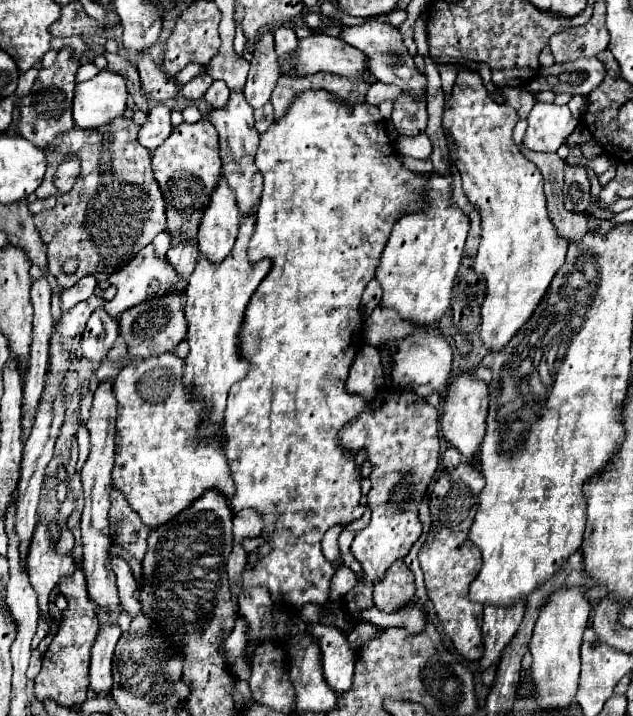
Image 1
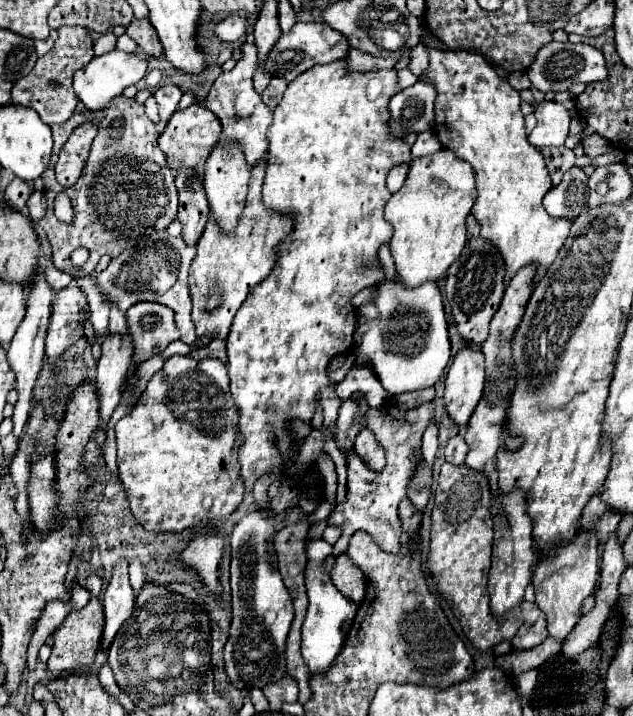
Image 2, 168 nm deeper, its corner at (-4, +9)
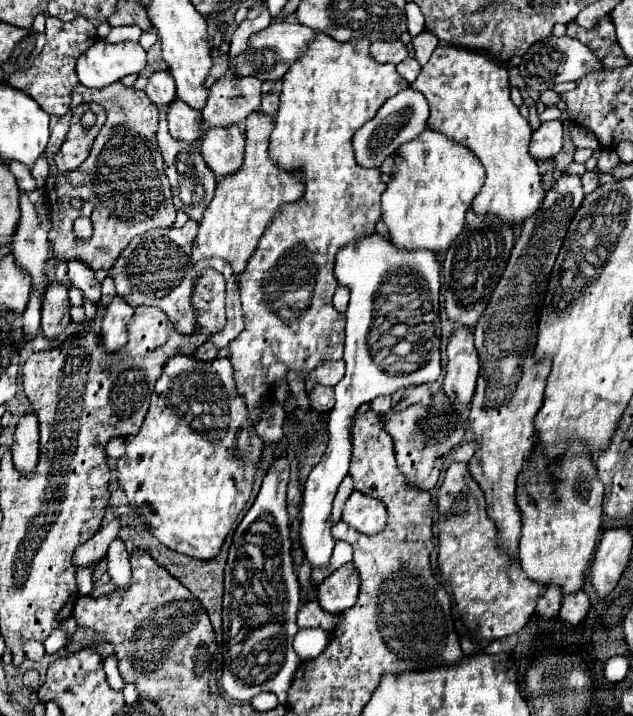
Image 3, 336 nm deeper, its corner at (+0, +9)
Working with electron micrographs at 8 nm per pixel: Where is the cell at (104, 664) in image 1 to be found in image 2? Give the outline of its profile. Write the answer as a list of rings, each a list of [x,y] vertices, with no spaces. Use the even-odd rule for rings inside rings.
[[[121,560],[115,564],[113,578],[111,578],[111,582],[105,590],[105,596],[103,596],[103,608],[105,608],[105,630],[101,636],[101,650],[103,652],[109,650],[117,630],[133,614],[135,594],[129,584],[127,566],[129,566],[127,560]]]

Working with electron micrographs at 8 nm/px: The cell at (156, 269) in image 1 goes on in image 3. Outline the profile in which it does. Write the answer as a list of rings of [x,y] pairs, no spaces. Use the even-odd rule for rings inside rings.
[[[189,218],[189,222],[183,228],[155,228],[151,232],[145,232],[141,236],[135,236],[129,246],[123,250],[123,254],[117,258],[115,266],[109,270],[109,276],[115,282],[117,294],[125,298],[131,306],[157,306],[161,308],[171,320],[177,324],[181,332],[195,332],[195,310],[191,308],[191,288],[197,280],[201,268],[215,268],[225,276],[227,282],[227,324],[221,332],[211,336],[211,342],[217,348],[225,348],[231,340],[235,340],[245,324],[241,314],[241,302],[239,302],[239,288],[235,282],[235,274],[231,266],[223,258],[205,258],[201,262],[191,260],[191,248],[193,240],[197,236],[197,222]]]

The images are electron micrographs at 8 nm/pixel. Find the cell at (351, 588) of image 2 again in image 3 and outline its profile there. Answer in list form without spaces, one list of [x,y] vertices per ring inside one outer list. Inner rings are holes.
[[[351,564],[335,570],[321,586],[319,586],[319,606],[329,614],[341,614],[351,608],[359,594],[359,576],[355,576],[355,568]]]

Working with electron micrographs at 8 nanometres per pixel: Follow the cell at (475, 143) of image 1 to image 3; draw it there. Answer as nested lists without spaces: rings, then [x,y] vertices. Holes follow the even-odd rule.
[[[439,46],[411,88],[419,90],[431,106],[429,128],[465,144],[485,166],[487,178],[473,198],[471,208],[479,214],[499,216],[511,226],[533,216],[545,192],[541,188],[537,162],[527,148],[533,130],[509,98],[507,68],[483,50]]]

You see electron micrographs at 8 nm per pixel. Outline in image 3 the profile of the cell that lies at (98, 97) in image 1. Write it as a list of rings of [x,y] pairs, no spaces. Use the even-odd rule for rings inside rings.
[[[97,38],[77,60],[79,82],[87,88],[105,88],[127,74],[139,74],[145,68],[145,50],[137,42],[109,44]]]

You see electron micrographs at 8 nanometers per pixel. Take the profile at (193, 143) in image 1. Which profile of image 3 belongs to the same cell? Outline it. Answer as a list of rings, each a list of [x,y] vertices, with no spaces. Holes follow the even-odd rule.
[[[177,98],[169,104],[167,122],[171,136],[189,144],[199,138],[199,110],[193,110],[183,100]]]

